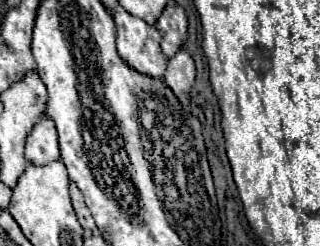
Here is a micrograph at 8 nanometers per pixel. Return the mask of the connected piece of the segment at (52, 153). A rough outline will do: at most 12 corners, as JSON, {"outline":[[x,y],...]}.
{"outline":[[43,115],[27,135],[25,157],[59,159],[55,123]]}

